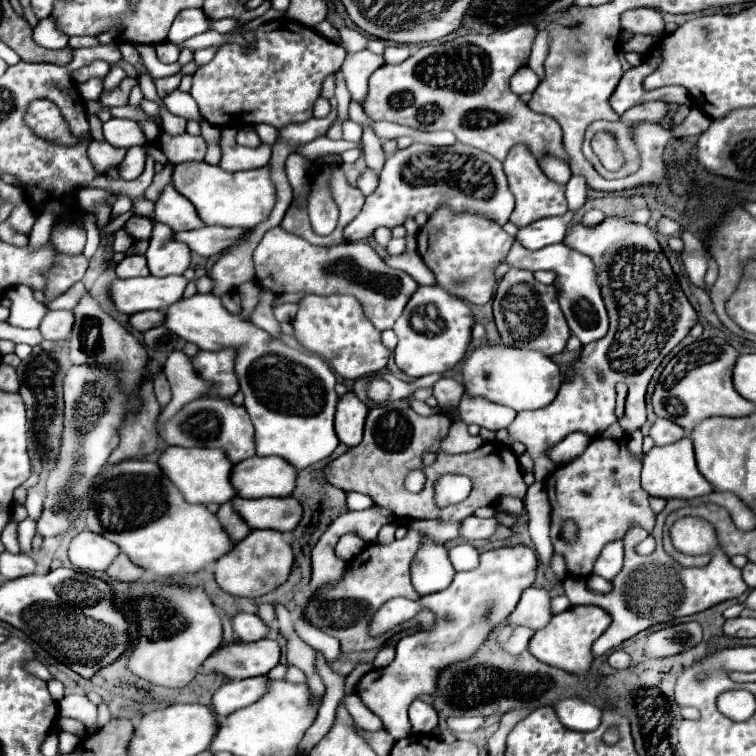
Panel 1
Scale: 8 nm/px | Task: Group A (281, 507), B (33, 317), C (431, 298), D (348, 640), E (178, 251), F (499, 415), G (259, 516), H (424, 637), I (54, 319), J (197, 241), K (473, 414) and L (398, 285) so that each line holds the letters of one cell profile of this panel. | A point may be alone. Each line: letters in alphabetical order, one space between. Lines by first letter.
A G
B
C
D
E
F K
H
I
J
L

